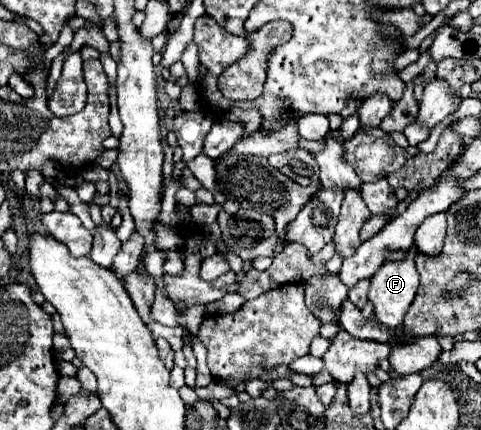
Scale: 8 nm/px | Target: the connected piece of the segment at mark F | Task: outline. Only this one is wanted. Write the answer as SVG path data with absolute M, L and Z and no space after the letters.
M412 245L410 249L404 251L402 259L386 261L370 279L368 299L374 303L374 315L384 327L396 329L398 325L402 325L404 313L408 311L410 303L416 297L416 291L418 291L418 271L416 271L416 261L414 261L416 255L418 255L418 249L416 245Z

